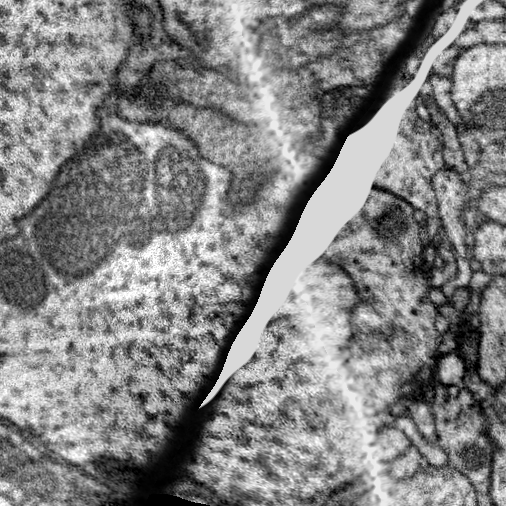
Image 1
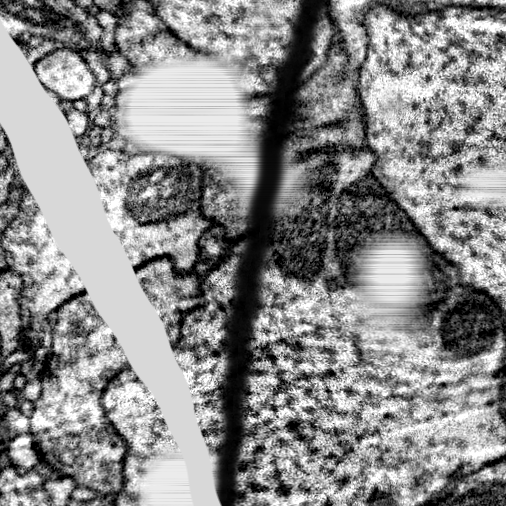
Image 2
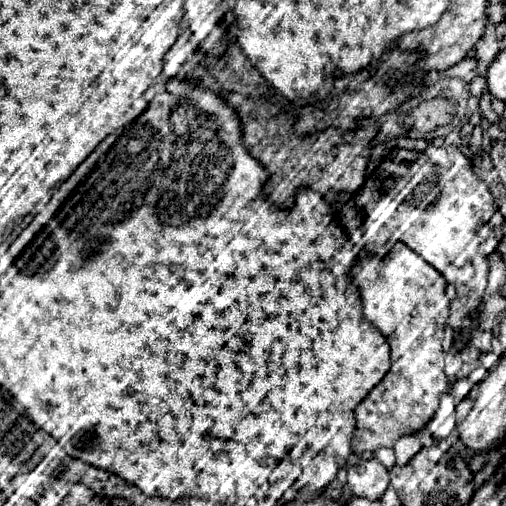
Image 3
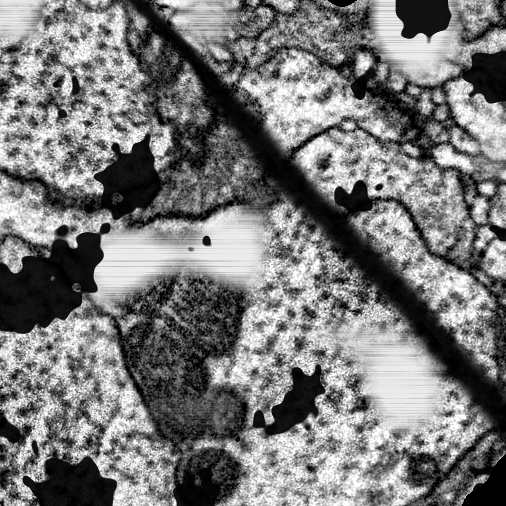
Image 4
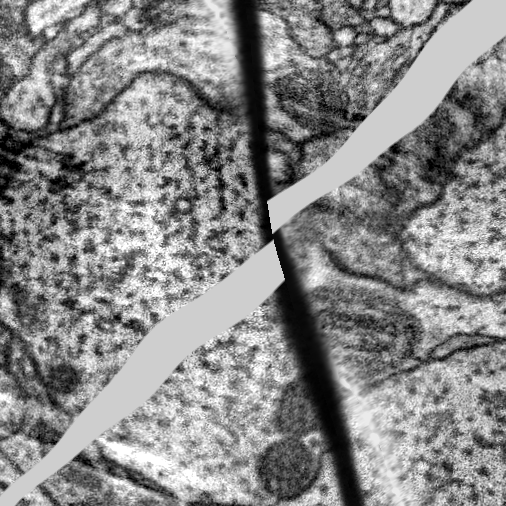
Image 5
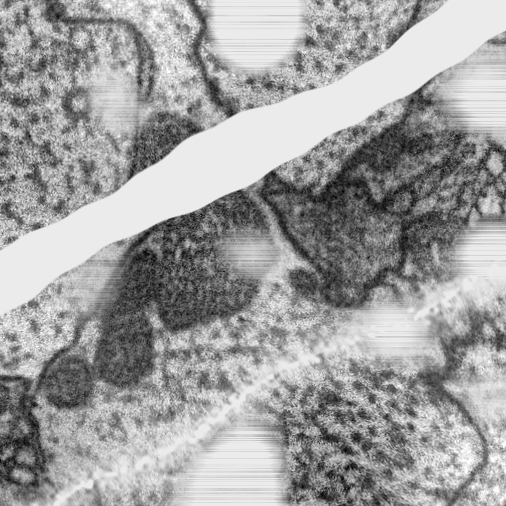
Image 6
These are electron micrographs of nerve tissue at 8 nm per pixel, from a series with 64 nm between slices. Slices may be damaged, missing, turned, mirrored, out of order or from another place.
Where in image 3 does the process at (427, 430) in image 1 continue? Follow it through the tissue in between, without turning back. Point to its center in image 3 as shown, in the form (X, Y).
(405, 449)

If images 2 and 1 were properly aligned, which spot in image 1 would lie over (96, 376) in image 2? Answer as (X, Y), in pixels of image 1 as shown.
(370, 277)

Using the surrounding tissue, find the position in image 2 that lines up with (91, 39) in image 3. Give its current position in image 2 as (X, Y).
(436, 115)

